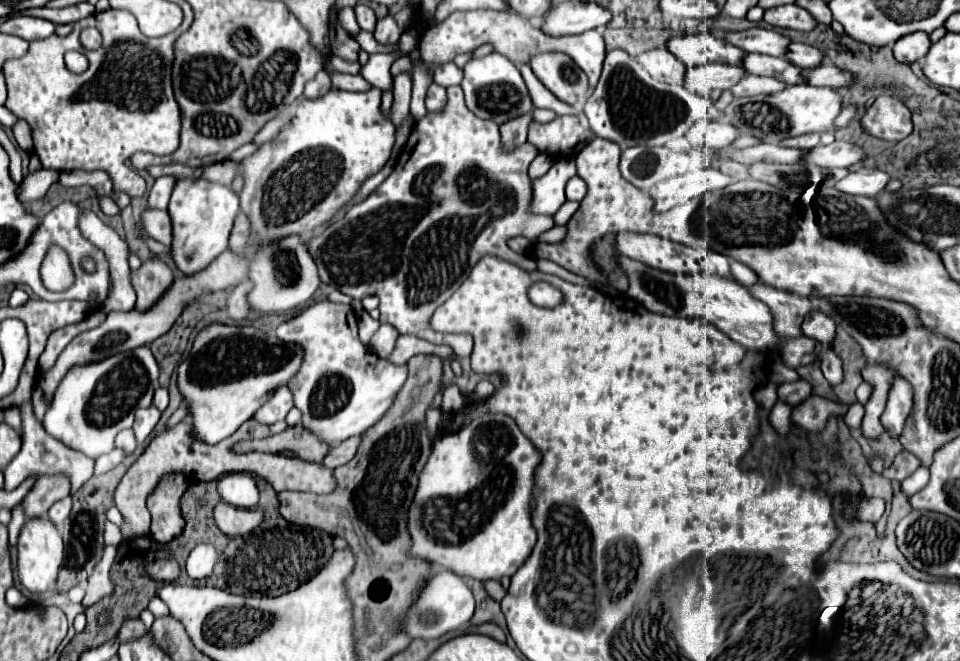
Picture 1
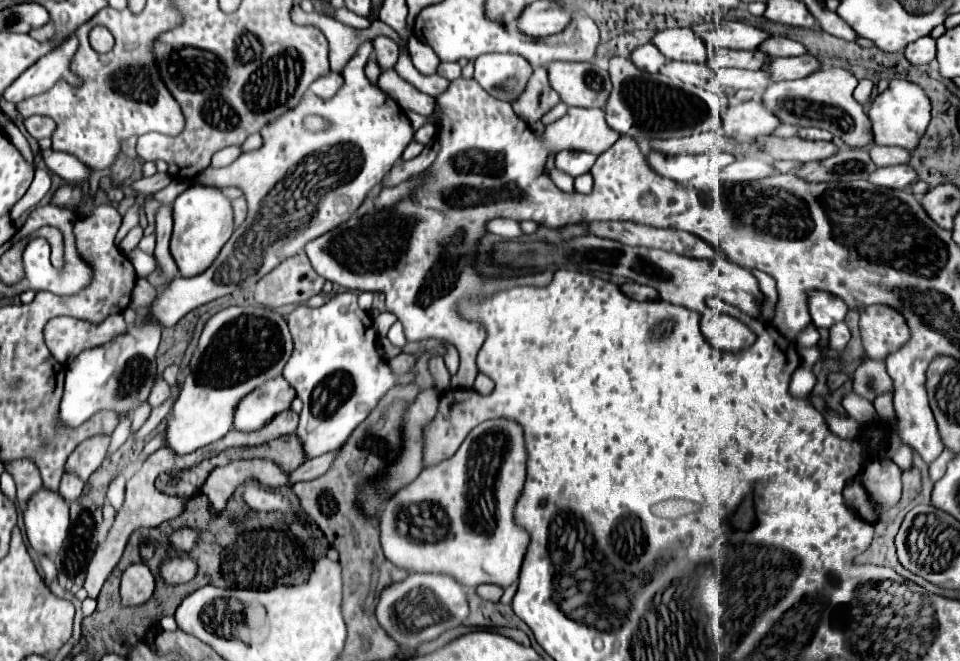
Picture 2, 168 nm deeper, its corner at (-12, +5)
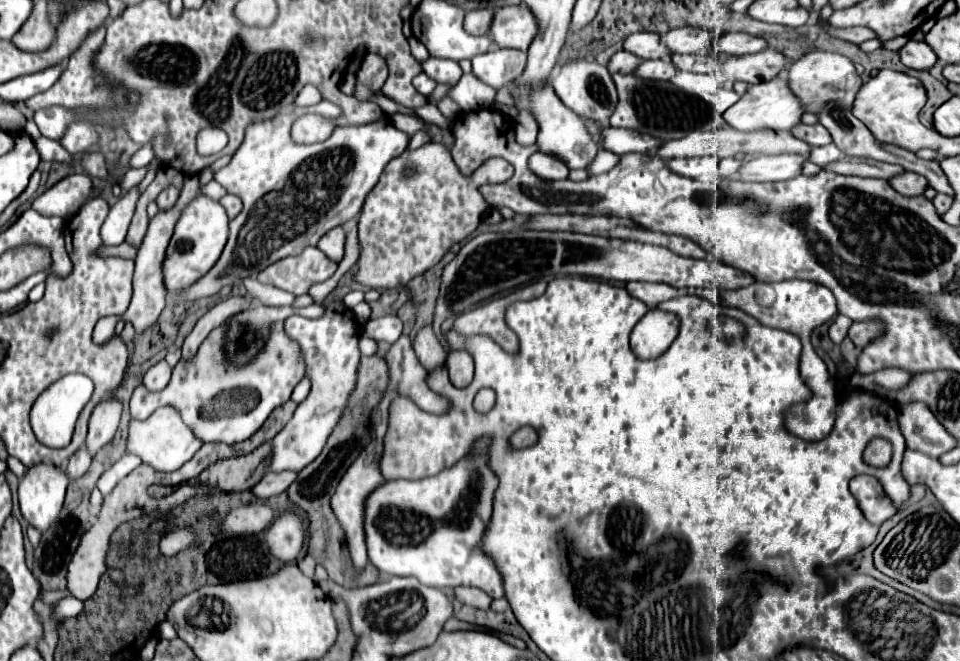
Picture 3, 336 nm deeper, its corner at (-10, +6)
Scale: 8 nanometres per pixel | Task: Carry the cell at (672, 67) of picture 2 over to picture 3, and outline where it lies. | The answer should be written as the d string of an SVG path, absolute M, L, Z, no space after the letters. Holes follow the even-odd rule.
M642 61L636 75L648 77L648 79L670 81L676 75L676 67L670 61Z

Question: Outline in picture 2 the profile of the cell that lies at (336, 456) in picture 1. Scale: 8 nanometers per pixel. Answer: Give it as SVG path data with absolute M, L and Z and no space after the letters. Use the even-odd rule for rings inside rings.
M328 452L328 454L320 456L320 458L306 460L302 466L298 466L294 472L290 472L290 474L288 474L290 484L296 484L296 482L304 482L304 480L312 480L312 478L322 476L322 474L330 468L330 464L332 464L334 456L336 456L334 452Z

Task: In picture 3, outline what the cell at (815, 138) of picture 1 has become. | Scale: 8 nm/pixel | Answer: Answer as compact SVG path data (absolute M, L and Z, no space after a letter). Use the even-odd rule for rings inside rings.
M816 123L816 125L796 125L792 129L792 133L796 137L800 137L802 141L806 141L808 145L812 145L812 147L822 147L822 145L832 143L830 133L820 123Z

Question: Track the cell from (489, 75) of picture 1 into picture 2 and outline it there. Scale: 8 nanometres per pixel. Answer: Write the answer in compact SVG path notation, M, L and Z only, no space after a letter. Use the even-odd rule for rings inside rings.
M482 54L474 62L474 80L494 98L514 102L530 78L532 66L518 54Z

